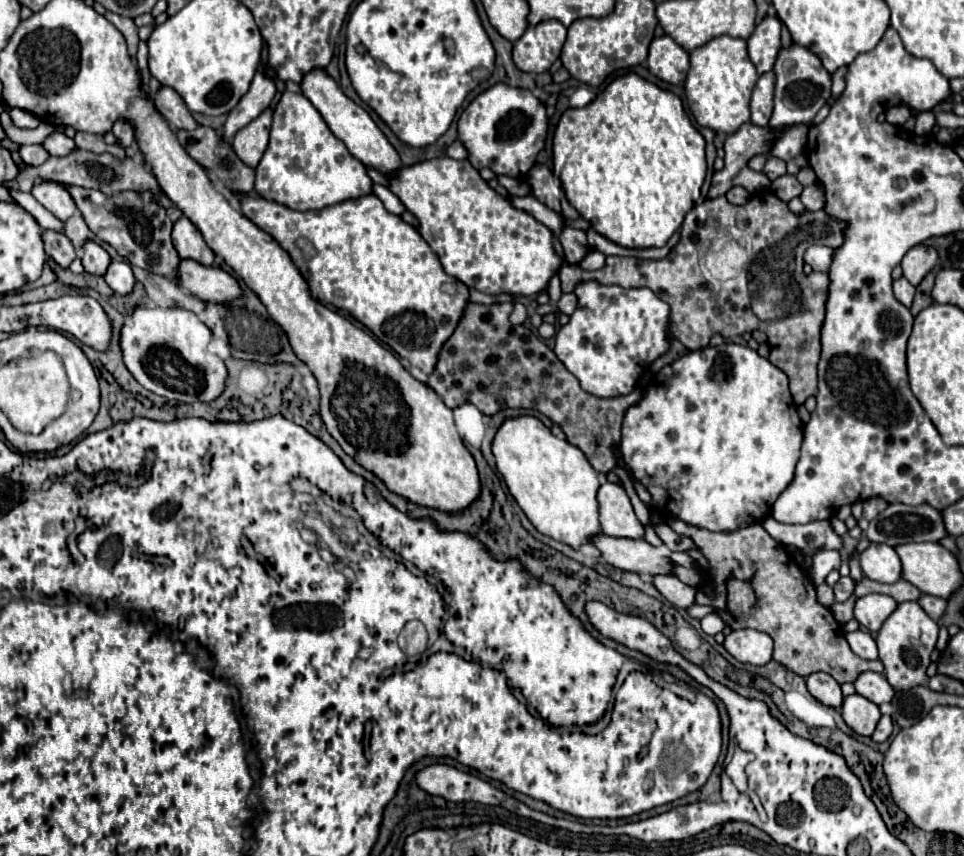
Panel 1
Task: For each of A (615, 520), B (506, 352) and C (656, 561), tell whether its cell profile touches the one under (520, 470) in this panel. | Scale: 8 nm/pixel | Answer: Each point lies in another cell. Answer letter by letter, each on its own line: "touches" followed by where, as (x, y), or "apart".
A: touches (597, 506)
B: touches (585, 458)
C: touches (594, 536)

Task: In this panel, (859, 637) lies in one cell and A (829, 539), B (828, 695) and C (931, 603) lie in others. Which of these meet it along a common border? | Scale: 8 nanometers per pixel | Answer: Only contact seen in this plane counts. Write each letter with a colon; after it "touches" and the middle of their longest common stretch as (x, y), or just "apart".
A: apart
B: apart
C: apart

